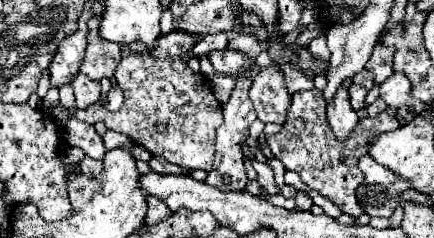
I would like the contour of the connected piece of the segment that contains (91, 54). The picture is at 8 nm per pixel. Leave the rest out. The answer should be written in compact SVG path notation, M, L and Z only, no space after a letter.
M101 17L89 19L89 43L87 43L85 59L81 63L81 71L93 81L101 81L103 77L111 79L115 73L115 67L121 61L119 45L109 43L99 35L99 23L101 23Z

